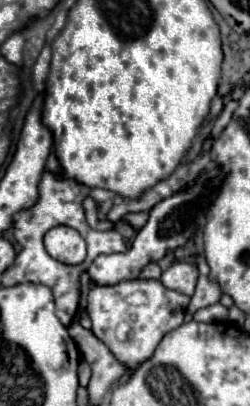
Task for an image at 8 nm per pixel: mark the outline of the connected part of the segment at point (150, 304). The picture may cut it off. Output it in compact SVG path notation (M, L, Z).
M90 280L86 312L92 320L92 332L102 340L126 370L134 372L142 362L152 358L162 336L184 322L184 310L190 298L164 288L160 280L124 280L112 286L100 286Z

